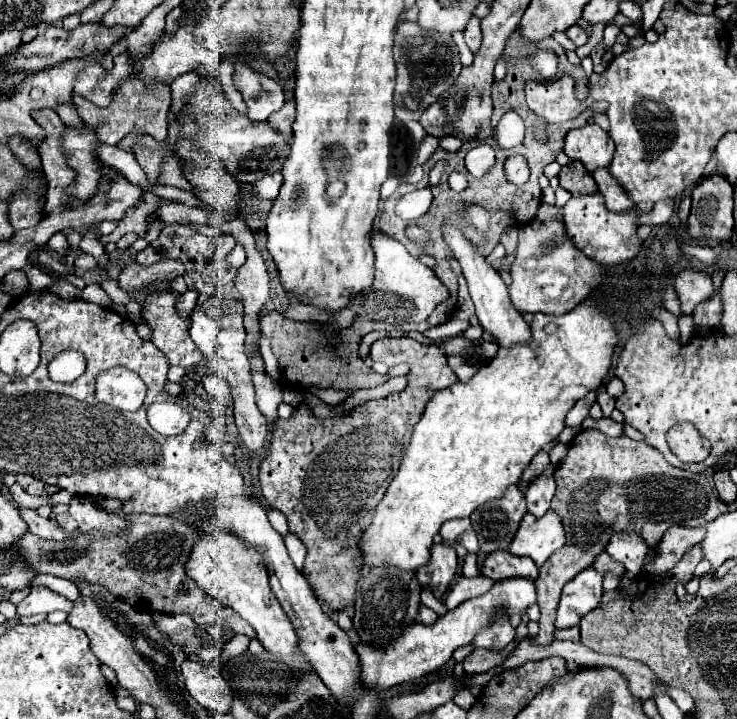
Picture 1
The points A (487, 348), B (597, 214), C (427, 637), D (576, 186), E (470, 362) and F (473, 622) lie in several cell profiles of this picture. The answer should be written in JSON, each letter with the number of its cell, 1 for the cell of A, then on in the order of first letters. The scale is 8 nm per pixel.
{"A":1,"B":2,"C":3,"D":4,"E":1,"F":3}

